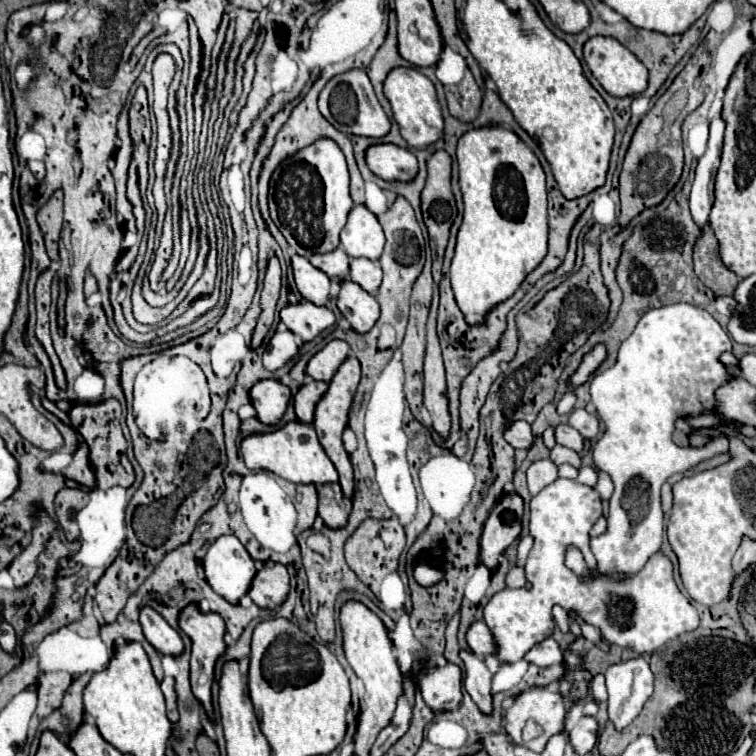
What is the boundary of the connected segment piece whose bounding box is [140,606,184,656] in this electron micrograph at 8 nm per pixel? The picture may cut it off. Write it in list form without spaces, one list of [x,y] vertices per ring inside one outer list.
[[[144,606],[140,610],[140,624],[142,624],[146,640],[156,650],[160,650],[162,654],[168,654],[168,656],[176,656],[182,652],[184,646],[182,646],[180,634],[154,608]]]

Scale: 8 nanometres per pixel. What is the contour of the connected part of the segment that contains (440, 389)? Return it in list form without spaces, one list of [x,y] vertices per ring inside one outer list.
[[[436,296],[434,304],[430,308],[428,326],[426,326],[426,358],[424,358],[424,406],[432,416],[432,426],[440,436],[448,436],[450,430],[450,416],[448,416],[448,400],[444,396],[446,392],[446,380],[444,380],[444,366],[442,366],[442,354],[440,354],[440,342],[436,334]]]

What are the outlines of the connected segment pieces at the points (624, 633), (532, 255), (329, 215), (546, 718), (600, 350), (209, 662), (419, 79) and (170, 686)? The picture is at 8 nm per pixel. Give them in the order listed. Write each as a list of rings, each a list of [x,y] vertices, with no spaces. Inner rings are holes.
[[[558,478],[532,498],[530,534],[534,536],[534,546],[526,560],[526,578],[532,586],[518,589],[506,587],[496,592],[483,611],[484,622],[492,628],[496,646],[494,656],[500,662],[518,662],[524,656],[524,650],[552,634],[552,604],[560,604],[566,610],[576,610],[588,624],[598,626],[610,644],[630,648],[638,654],[660,650],[682,632],[698,628],[698,612],[678,590],[672,576],[672,564],[660,552],[656,552],[644,570],[634,576],[596,576],[586,584],[582,584],[576,574],[564,566],[566,544],[574,544],[582,550],[588,568],[596,566],[590,552],[590,530],[600,516],[602,500],[598,492],[576,480]]]
[[[502,124],[472,128],[458,138],[458,184],[464,200],[462,226],[450,280],[468,324],[480,324],[488,308],[512,296],[548,250],[546,176],[536,154]]]
[[[318,138],[310,146],[284,158],[270,178],[270,218],[300,256],[310,256],[312,252],[330,252],[336,248],[338,234],[346,224],[352,204],[344,154],[330,138]]]
[[[530,688],[522,692],[514,704],[504,712],[504,730],[514,744],[522,744],[532,752],[542,752],[548,736],[564,728],[566,700],[558,692],[546,692],[542,688]],[[528,720],[534,720],[542,728],[542,736],[524,742],[522,730]]]
[[[600,342],[600,344],[596,344],[590,352],[586,352],[584,354],[584,358],[582,358],[582,362],[580,362],[580,366],[574,370],[574,374],[568,378],[568,386],[570,388],[578,388],[578,386],[582,386],[584,382],[588,382],[588,378],[604,364],[604,360],[606,360],[606,346]]]
[[[190,602],[184,606],[178,614],[178,626],[180,630],[190,638],[192,642],[192,656],[190,656],[190,680],[192,680],[192,692],[202,702],[206,714],[212,718],[212,702],[210,702],[210,686],[214,676],[214,664],[218,656],[224,652],[224,620],[216,612],[202,612],[196,602]]]
[[[392,68],[384,80],[384,96],[388,98],[394,114],[394,122],[400,128],[402,138],[408,142],[412,148],[422,148],[426,144],[436,142],[442,136],[442,112],[440,104],[436,100],[436,90],[434,84],[420,74],[416,68]]]
[[[164,676],[164,680],[160,682],[160,688],[162,688],[162,694],[164,694],[164,698],[166,698],[166,714],[168,714],[168,720],[170,720],[170,722],[176,722],[176,720],[178,720],[178,710],[176,710],[174,678]]]

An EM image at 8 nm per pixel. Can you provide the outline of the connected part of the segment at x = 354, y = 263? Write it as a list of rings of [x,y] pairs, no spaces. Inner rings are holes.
[[[352,258],[350,260],[350,278],[360,284],[366,292],[376,294],[380,280],[382,280],[382,270],[376,260],[368,258]]]

